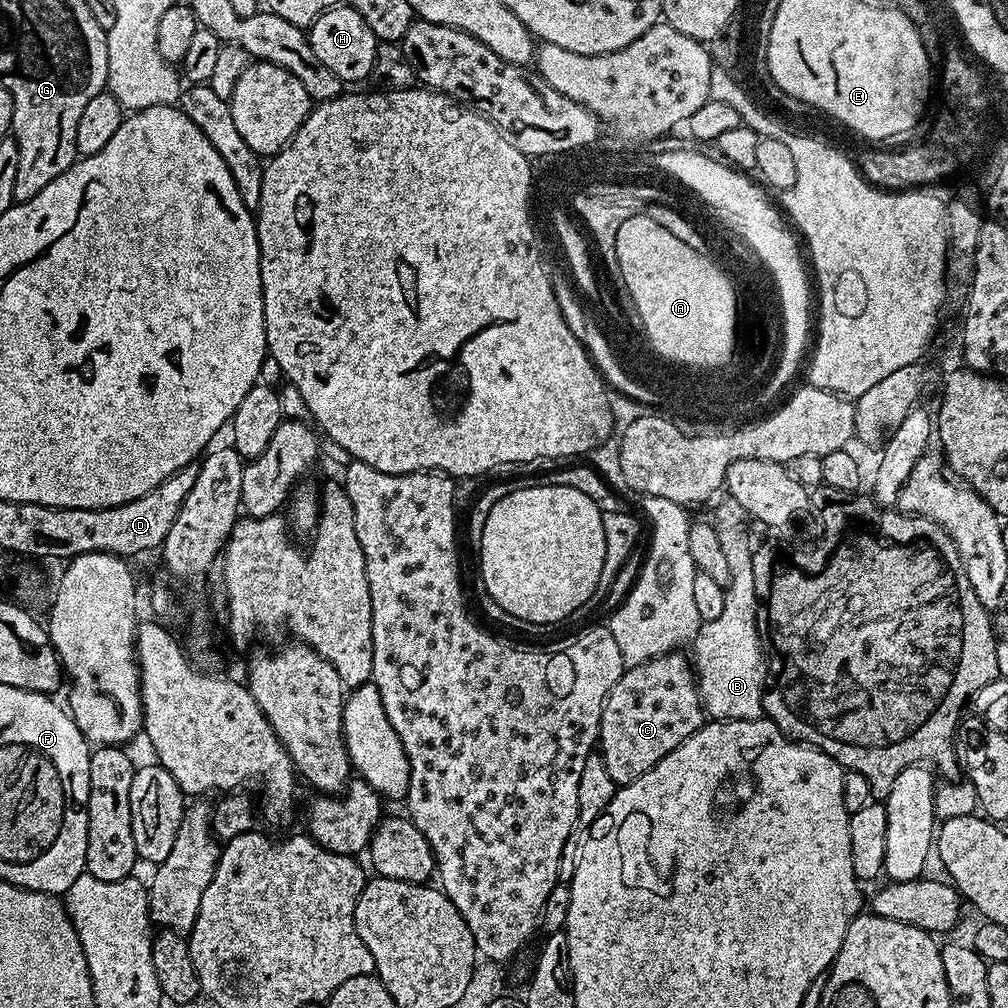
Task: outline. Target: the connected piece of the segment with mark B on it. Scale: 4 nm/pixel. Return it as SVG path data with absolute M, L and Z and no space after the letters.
M727 497L717 508L714 525L722 551L728 561L729 582L725 586L725 609L721 615L712 620L701 621L698 634L692 641L692 665L700 690L701 704L705 713L715 720L757 720L763 715L764 686L767 676L767 659L761 644L759 634L760 607L757 602L757 592L754 586L753 556L754 544L750 538L750 518L733 498Z

